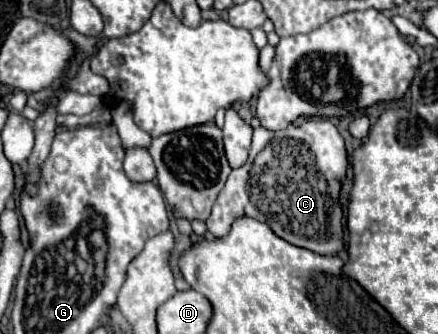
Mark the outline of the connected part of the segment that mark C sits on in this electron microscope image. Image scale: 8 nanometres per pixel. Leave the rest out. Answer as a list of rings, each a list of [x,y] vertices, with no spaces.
[[[311,117],[279,133],[257,127],[249,159],[243,167],[231,171],[207,219],[207,229],[213,237],[225,237],[233,221],[251,217],[267,223],[277,237],[291,245],[319,255],[335,255],[343,249],[343,207],[339,193],[345,173],[347,149],[331,121]]]

